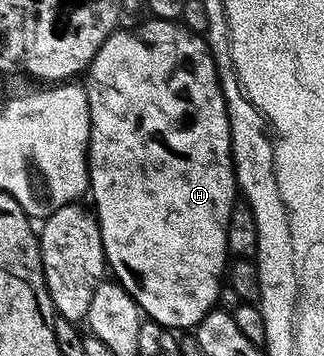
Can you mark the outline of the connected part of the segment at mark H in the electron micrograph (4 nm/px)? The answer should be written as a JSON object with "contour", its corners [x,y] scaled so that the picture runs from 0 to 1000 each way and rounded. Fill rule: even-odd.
{"contour":[[[454,53],[444,70],[429,70],[420,81],[380,79],[358,79],[355,90],[340,93],[262,197],[275,306],[293,306],[293,317],[355,317],[355,396],[343,396],[343,407],[293,407],[293,430],[269,430],[269,458],[281,480],[275,553],[293,562],[287,596],[318,674],[327,753],[343,767],[355,764],[346,767],[352,787],[380,801],[386,817],[398,817],[398,829],[463,899],[497,907],[522,927],[537,927],[540,913],[568,913],[577,921],[568,927],[590,930],[623,890],[667,865],[682,792],[694,778],[694,747],[707,733],[698,638],[731,565],[731,511],[725,466],[713,447],[713,360],[701,331],[701,292],[676,242],[664,169],[636,112],[617,96],[596,90],[549,56]]]}

